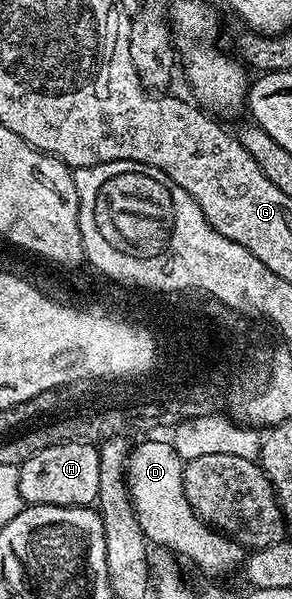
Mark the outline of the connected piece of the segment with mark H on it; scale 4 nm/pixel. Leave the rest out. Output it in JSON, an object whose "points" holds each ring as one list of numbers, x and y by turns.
{"points":[[88,443,56,444,20,465,18,492,29,506,89,506,98,498,100,451]]}

